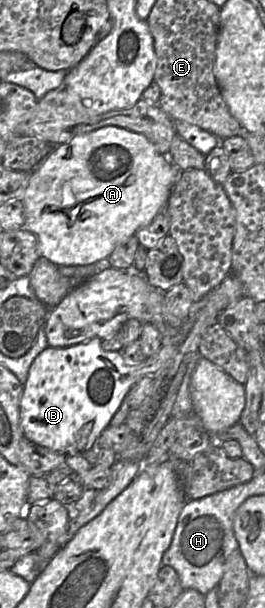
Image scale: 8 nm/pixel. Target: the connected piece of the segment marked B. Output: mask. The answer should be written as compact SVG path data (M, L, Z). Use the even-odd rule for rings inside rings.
M100 338L67 347L46 347L32 362L20 399L24 436L45 448L81 454L108 426L130 387L139 379L141 362L126 363L120 351L105 351Z

